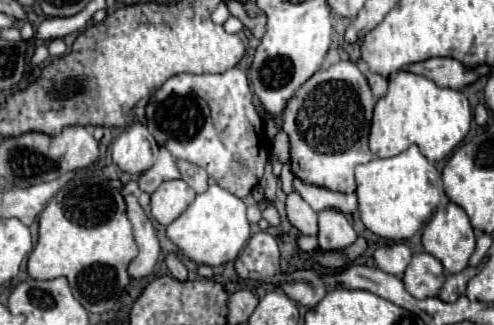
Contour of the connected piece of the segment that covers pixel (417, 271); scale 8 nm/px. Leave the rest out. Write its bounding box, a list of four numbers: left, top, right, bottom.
[404,252,446,298]

